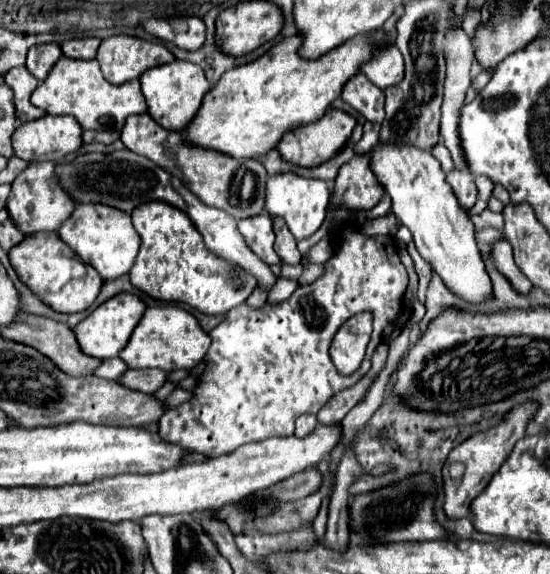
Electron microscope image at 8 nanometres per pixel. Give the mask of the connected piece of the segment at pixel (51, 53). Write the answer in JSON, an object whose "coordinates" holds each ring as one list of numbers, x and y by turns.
{"coordinates":[[47,43,47,45,35,45,29,49,27,53,27,69,39,79,43,81,51,67,57,63,57,59,61,57,61,47,57,43]]}

